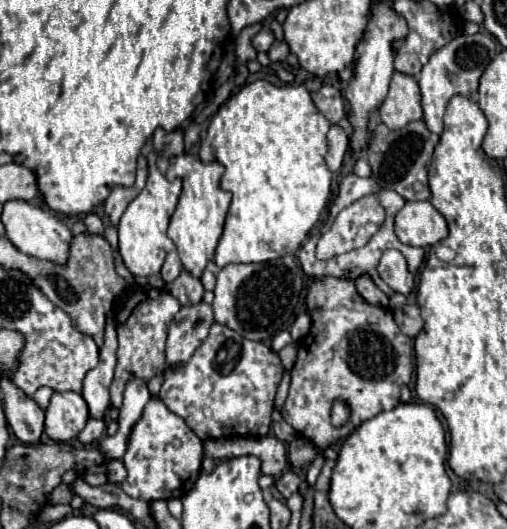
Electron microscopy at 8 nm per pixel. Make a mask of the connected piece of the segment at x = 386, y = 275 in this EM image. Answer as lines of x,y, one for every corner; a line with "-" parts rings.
390,249
382,255
378,263
378,273
394,291
400,291
404,295
408,295
414,287
414,275
408,271
404,255
396,249

